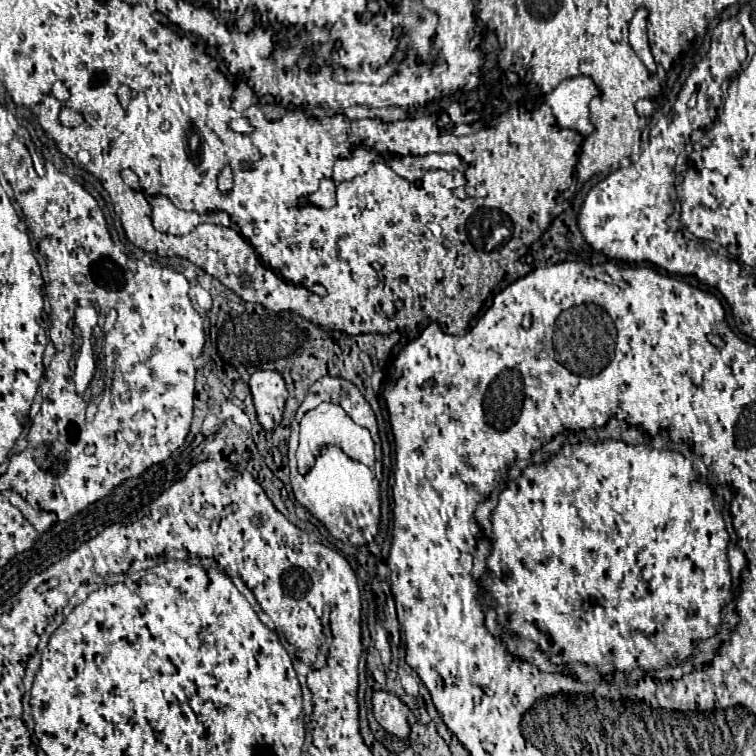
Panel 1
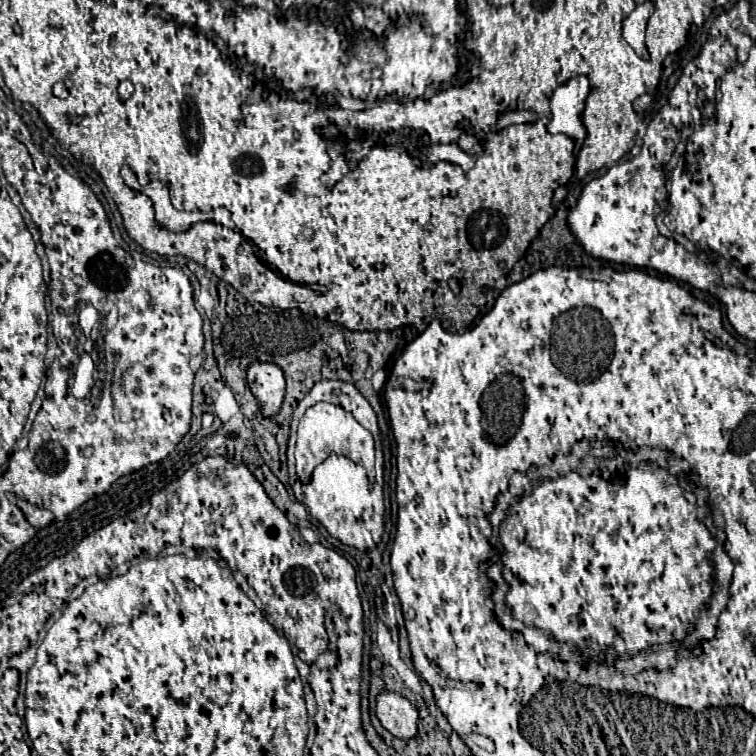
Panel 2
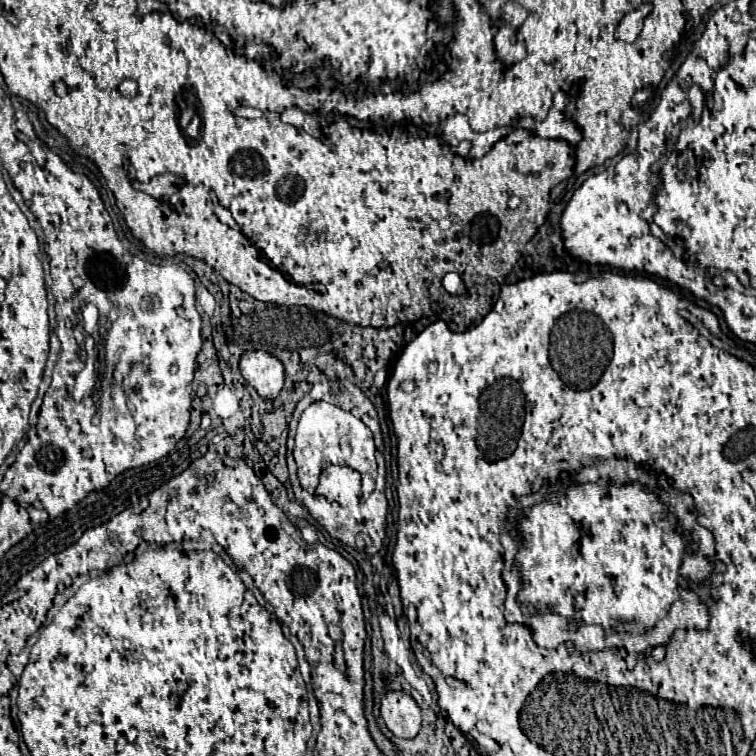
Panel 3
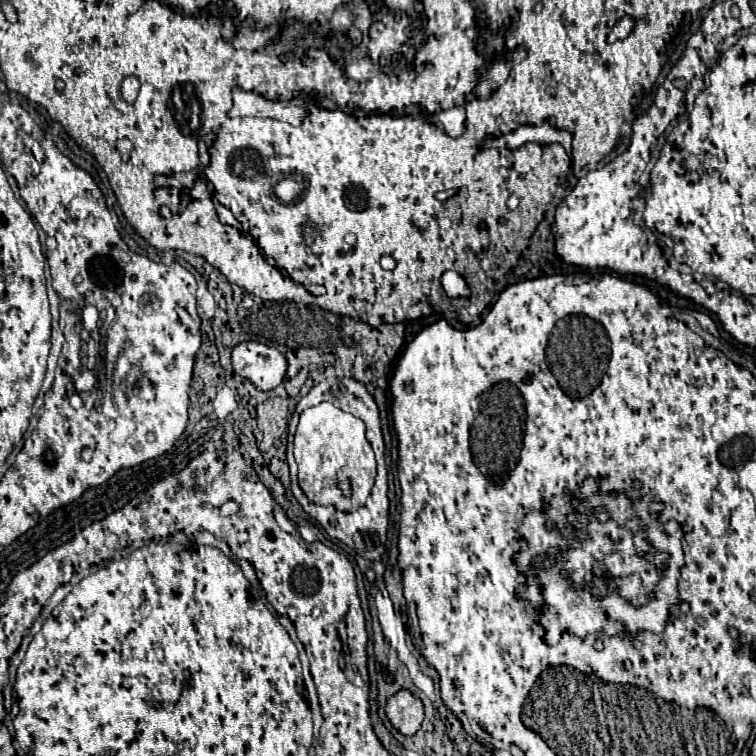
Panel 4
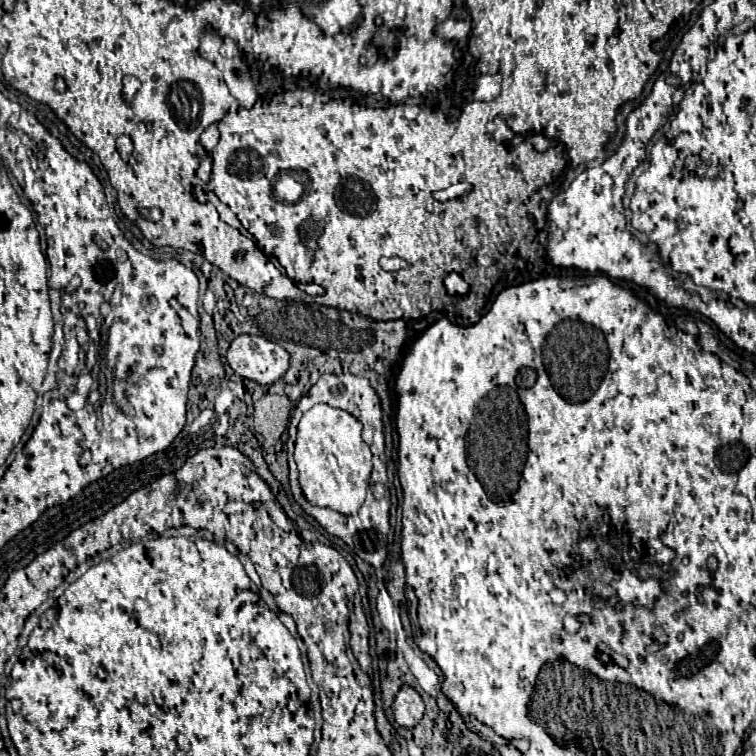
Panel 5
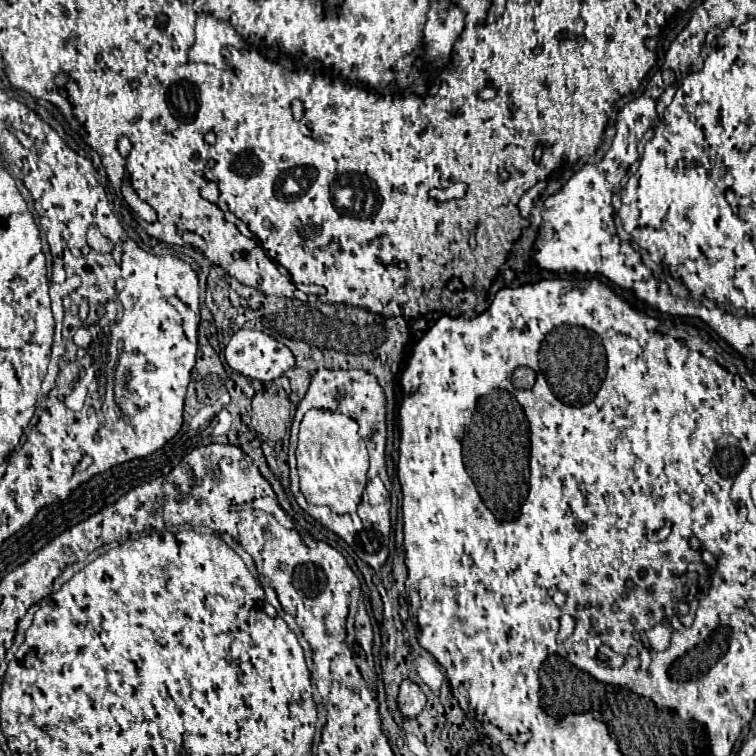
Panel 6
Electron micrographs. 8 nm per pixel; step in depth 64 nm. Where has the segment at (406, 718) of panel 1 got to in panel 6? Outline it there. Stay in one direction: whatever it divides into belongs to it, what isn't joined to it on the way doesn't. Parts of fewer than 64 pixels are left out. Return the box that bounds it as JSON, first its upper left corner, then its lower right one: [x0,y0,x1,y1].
[398,680,426,720]

